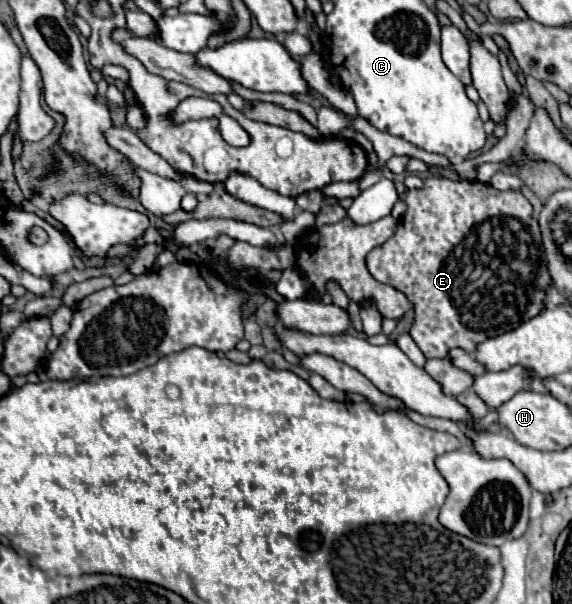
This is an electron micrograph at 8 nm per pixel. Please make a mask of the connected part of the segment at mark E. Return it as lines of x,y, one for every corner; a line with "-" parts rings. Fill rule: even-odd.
429,176
429,178
425,178
421,190
407,190
405,202
407,202
407,212
399,220
395,236
391,236
385,244
381,244
381,246
377,246
369,252
367,268
369,268
369,272
375,280
395,286
397,290
407,294
407,298
415,304
415,322
413,322
413,328
411,328
411,338
421,348
425,358
445,358
447,352
451,348
457,348
457,346
467,350
467,352
473,352
475,346
479,342
483,342
485,338
509,332
509,330
517,328
523,318
531,320
533,316
537,316
543,310
545,288
551,286
551,276
547,272
547,262
545,262
545,250
543,250
543,242
541,242
539,224
533,218
533,208
529,204
529,200
521,192
511,192
511,190
501,192
501,190
495,190
491,184
483,184
483,182
467,182
467,180
449,180
449,178
443,178
443,176
439,176
439,178

